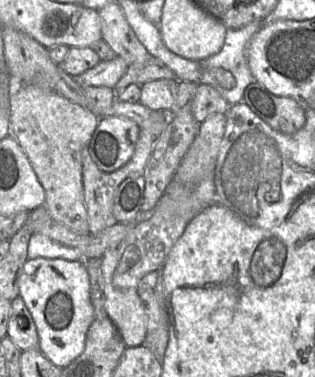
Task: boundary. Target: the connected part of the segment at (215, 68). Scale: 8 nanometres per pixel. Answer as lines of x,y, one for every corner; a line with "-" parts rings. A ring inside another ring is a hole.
250,24
241,29
228,28
221,50
199,62
201,67
200,84
208,85
217,90
230,104
241,102
245,88
255,82
247,61
247,46
252,36
262,24

